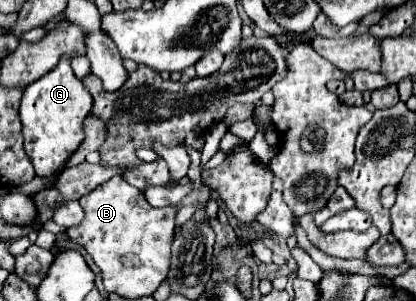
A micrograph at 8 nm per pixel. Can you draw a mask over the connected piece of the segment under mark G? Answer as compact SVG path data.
M60 59L58 67L38 81L30 83L24 91L20 105L24 149L34 163L36 175L46 179L46 187L52 187L58 173L66 167L70 155L82 145L84 139L84 119L92 109L92 95L86 91L84 83L72 73L70 61Z

